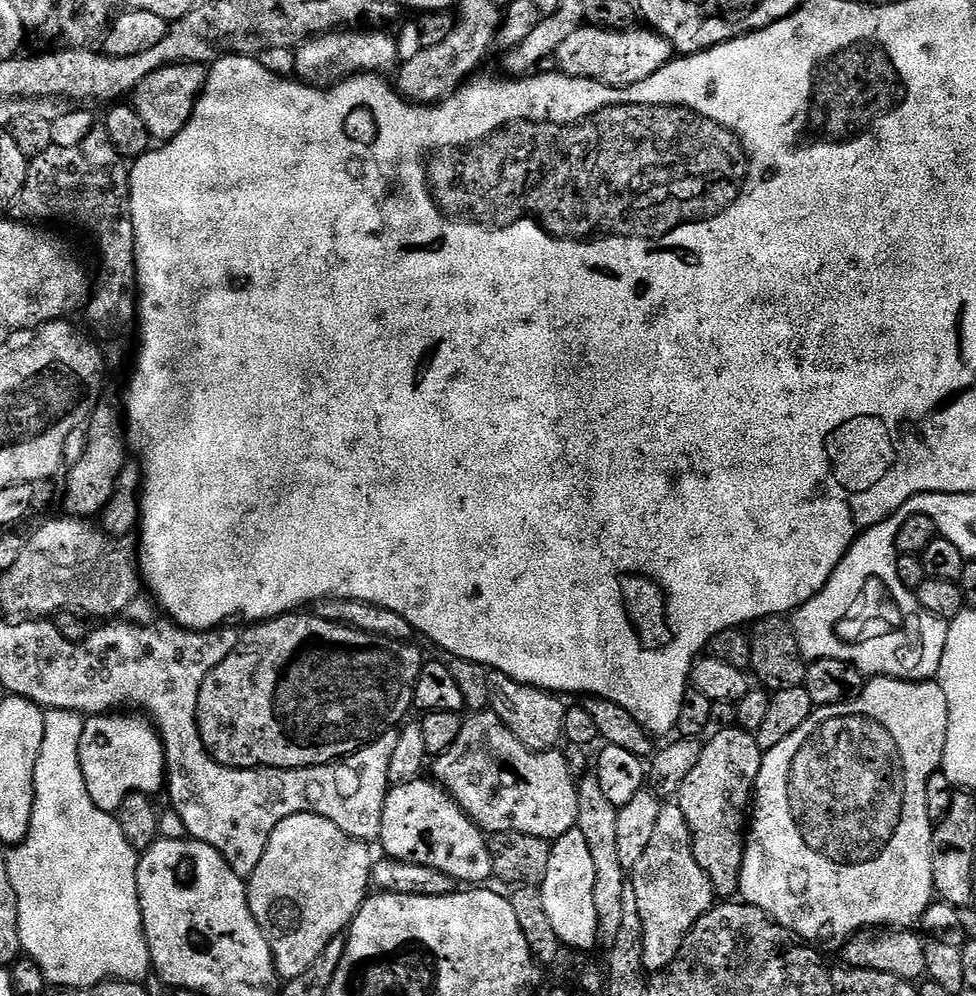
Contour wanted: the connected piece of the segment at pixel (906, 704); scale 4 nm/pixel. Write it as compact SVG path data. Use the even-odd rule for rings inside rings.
M892 676L869 679L864 688L845 704L829 708L816 708L778 746L763 753L764 761L756 779L754 803L750 808L750 831L744 845L744 861L740 871L739 895L743 903L752 904L765 912L791 932L793 936L812 946L828 944L831 940L843 941L861 930L904 930L915 925L920 916L934 903L932 886L932 829L934 816L928 813L928 779L937 775L942 762L942 750L946 746L948 707L946 694L935 679L896 680Z

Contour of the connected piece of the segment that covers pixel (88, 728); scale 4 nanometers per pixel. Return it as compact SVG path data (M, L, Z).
M115 712L89 717L84 723L79 742L79 764L82 766L87 793L103 812L114 814L123 798L130 793L154 796L166 784L164 744L155 727L138 714Z

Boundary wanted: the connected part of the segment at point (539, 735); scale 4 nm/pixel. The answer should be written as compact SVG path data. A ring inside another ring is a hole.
M495 670L488 673L488 708L498 714L508 729L518 738L518 742L525 744L535 752L546 752L557 747L564 735L564 714L566 704L554 692L547 692L545 688L535 688L529 684L518 682L506 674Z

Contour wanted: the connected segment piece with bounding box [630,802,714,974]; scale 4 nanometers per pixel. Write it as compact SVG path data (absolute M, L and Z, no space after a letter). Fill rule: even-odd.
M668 802L661 807L650 846L646 846L642 858L630 869L630 896L642 926L644 971L655 974L675 958L680 943L698 918L714 907L712 883L694 858L692 835L679 803Z

